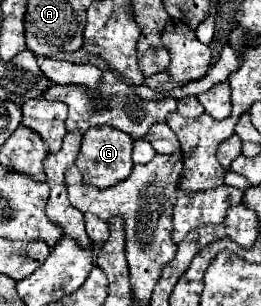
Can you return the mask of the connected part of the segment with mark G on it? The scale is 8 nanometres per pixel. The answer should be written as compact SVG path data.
M99 125L99 127L91 127L87 133L83 133L81 151L79 151L75 165L87 185L107 189L129 177L129 173L133 169L131 151L133 151L133 139L127 133L113 129L109 125Z

